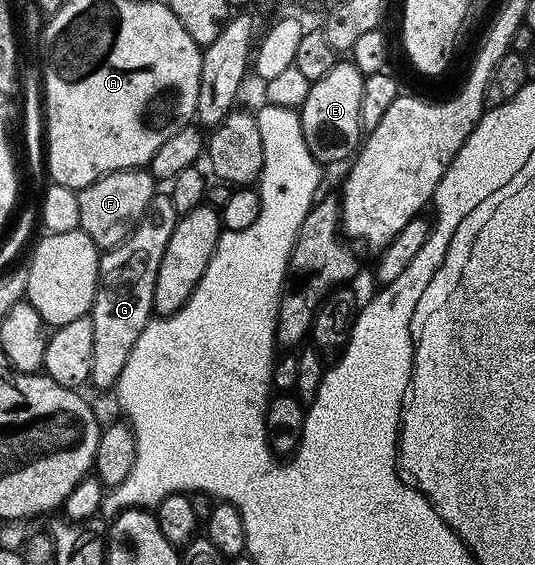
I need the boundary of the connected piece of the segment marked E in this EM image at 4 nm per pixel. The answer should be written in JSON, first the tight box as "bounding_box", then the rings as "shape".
{"bounding_box":[300,61,364,165],"shape":[[[338,61],[335,62],[332,69],[328,69],[328,73],[324,73],[324,77],[320,77],[320,81],[310,84],[307,99],[300,106],[300,118],[302,121],[304,141],[308,145],[312,157],[320,165],[338,163],[341,159],[346,158],[346,160],[349,160],[360,146],[360,140],[364,135],[362,126],[360,125],[360,97],[362,96],[363,78],[353,63],[349,61],[343,61],[343,63],[342,61]]]}

